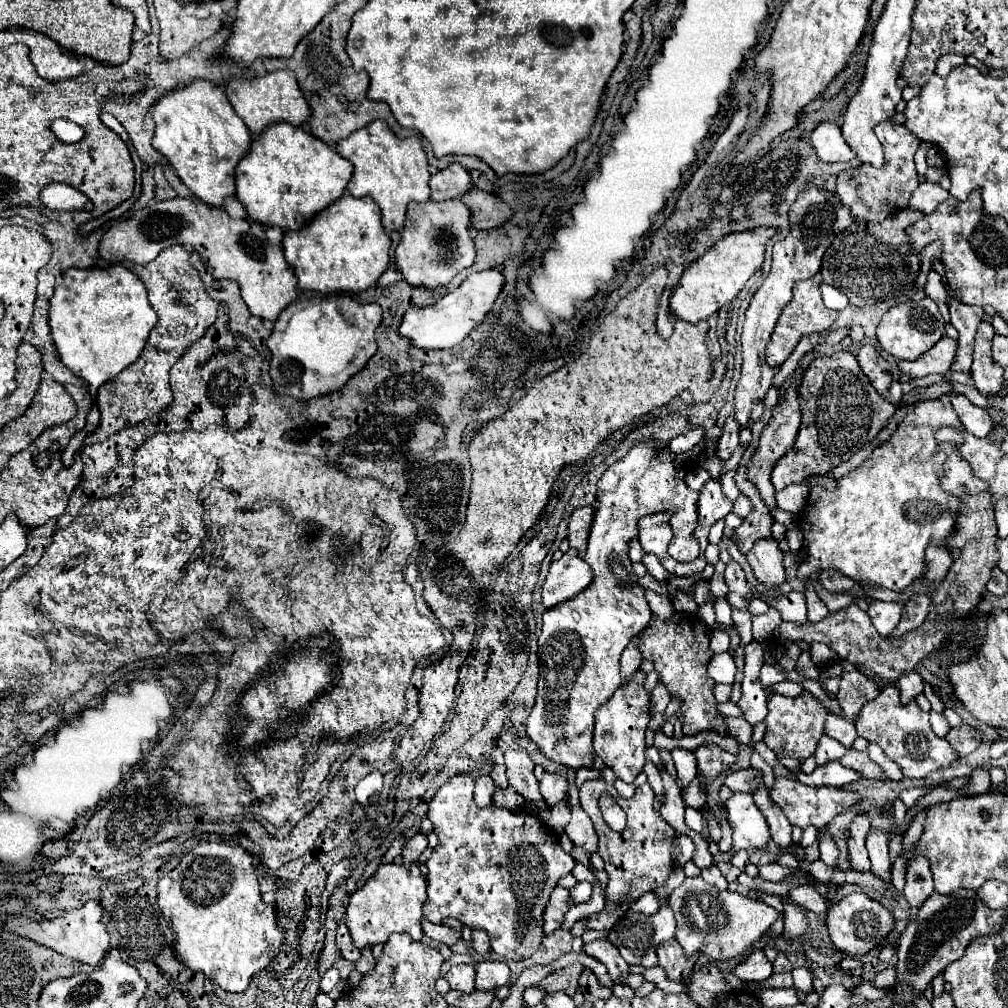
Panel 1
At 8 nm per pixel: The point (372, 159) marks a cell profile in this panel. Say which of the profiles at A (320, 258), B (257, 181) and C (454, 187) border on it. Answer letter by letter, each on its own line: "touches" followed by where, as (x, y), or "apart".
A: touches (376, 204)
B: touches (350, 162)
C: touches (429, 187)

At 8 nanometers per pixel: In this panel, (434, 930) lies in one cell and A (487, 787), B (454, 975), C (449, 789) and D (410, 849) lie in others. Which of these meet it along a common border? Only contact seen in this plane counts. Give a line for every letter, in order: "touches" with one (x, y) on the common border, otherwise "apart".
A: apart
B: apart
C: touches (430, 921)
D: apart

